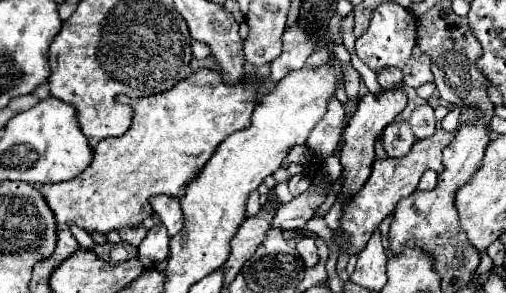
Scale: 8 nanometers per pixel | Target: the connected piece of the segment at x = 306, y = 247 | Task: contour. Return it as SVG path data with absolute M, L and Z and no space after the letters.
M301 238L297 242L297 252L301 254L301 258L305 262L305 268L313 268L319 262L317 246L315 246L315 240L313 238Z

